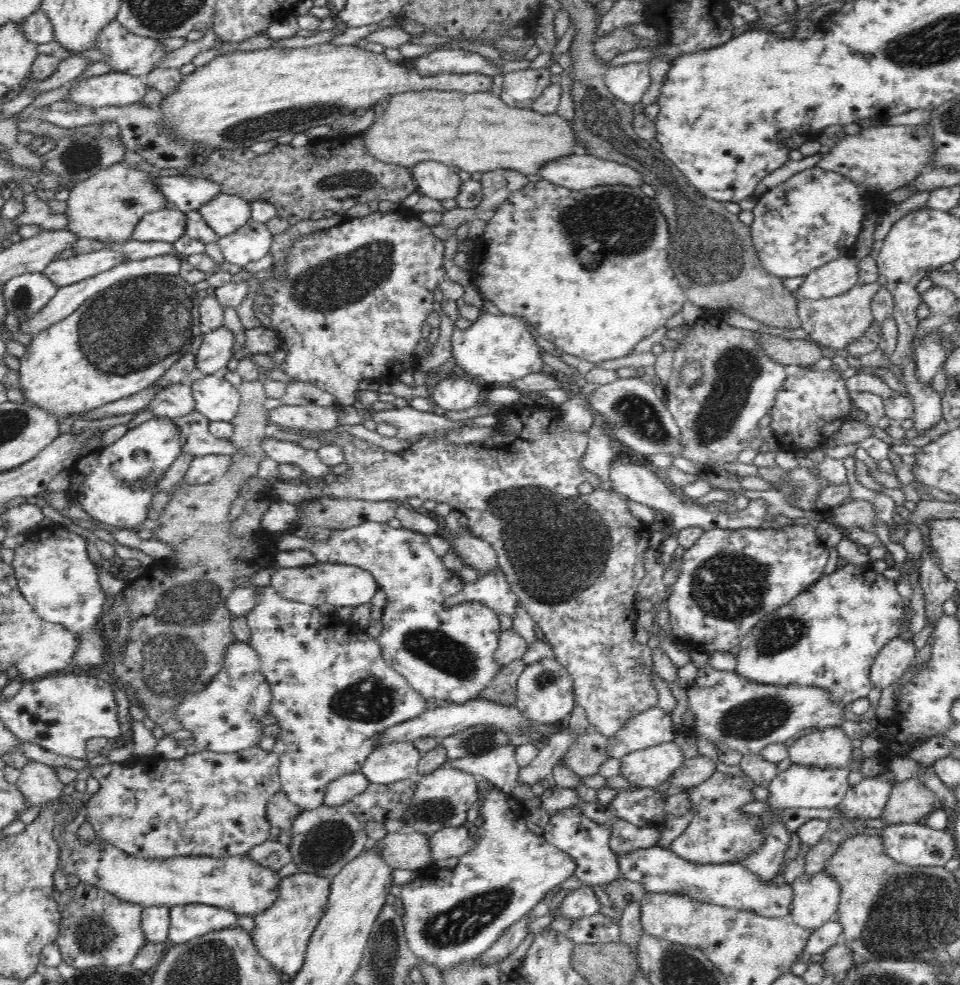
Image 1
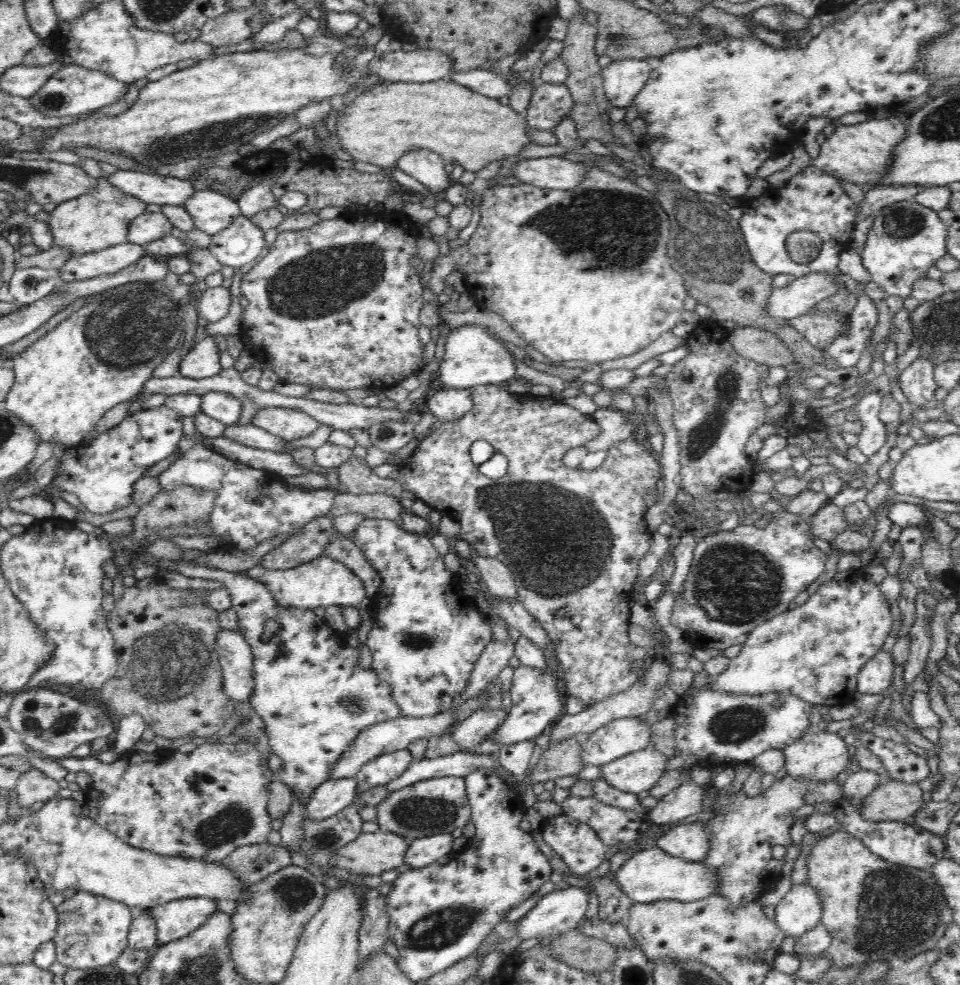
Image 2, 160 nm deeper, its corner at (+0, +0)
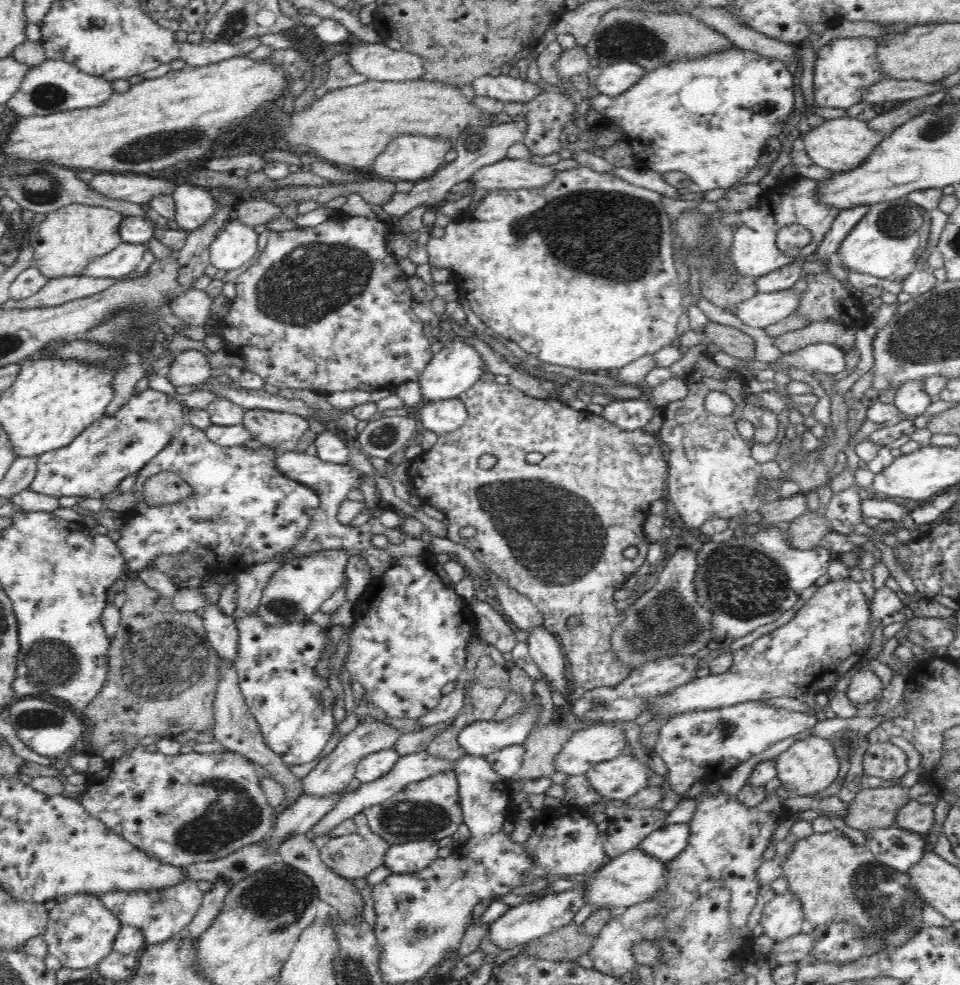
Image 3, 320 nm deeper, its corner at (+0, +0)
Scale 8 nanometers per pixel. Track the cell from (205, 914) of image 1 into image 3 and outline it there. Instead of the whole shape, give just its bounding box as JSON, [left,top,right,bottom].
[94,879,204,945]

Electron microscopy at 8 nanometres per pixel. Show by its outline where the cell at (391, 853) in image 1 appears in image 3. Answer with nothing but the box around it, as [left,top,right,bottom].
[319,831,390,880]

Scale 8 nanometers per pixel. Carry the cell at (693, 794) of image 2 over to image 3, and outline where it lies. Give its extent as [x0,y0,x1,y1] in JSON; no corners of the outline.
[652,700,817,802]

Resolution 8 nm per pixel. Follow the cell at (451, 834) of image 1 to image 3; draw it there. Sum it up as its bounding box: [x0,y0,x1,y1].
[383,840,438,874]

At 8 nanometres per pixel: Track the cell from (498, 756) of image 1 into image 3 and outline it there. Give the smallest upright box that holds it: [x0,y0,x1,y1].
[306,750,455,841]

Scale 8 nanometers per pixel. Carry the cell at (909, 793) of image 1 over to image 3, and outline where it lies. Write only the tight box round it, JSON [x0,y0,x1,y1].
[845,782,911,830]

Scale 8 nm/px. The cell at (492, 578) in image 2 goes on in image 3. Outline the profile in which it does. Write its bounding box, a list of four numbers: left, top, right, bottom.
[495,580,544,630]

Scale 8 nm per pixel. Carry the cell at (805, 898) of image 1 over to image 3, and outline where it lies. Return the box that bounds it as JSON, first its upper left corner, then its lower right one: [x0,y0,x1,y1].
[759,892,805,941]

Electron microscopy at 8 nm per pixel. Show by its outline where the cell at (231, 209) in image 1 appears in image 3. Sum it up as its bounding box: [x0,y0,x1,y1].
[171,184,216,230]

